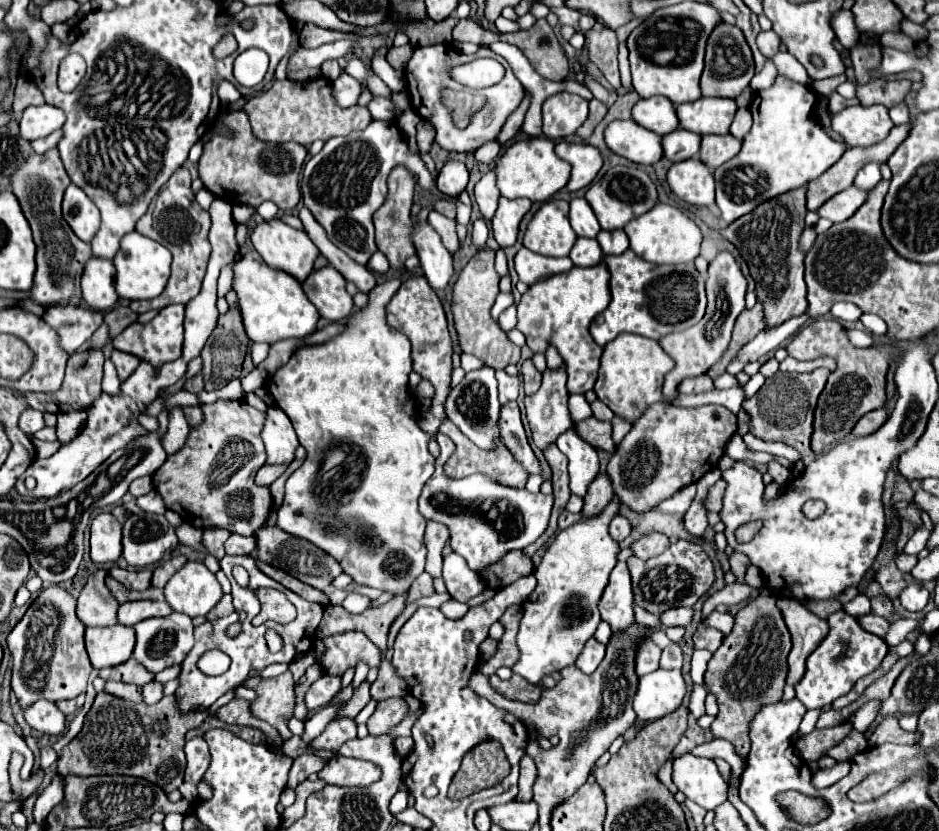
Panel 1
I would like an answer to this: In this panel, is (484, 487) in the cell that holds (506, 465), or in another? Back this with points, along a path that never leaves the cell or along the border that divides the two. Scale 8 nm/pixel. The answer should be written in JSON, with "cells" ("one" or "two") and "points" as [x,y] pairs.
{"cells":"two","points":[[458,479],[467,478],[472,474],[484,474],[484,476],[489,476],[490,480],[495,480],[498,484],[506,485],[508,488],[522,489]]}

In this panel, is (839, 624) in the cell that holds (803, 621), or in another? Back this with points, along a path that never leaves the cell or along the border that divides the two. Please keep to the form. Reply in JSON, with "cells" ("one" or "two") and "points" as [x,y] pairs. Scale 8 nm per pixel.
{"cells":"two","points":[[795,685],[802,679],[806,671],[808,656],[822,643],[822,640],[826,638],[830,631],[827,619]]}

